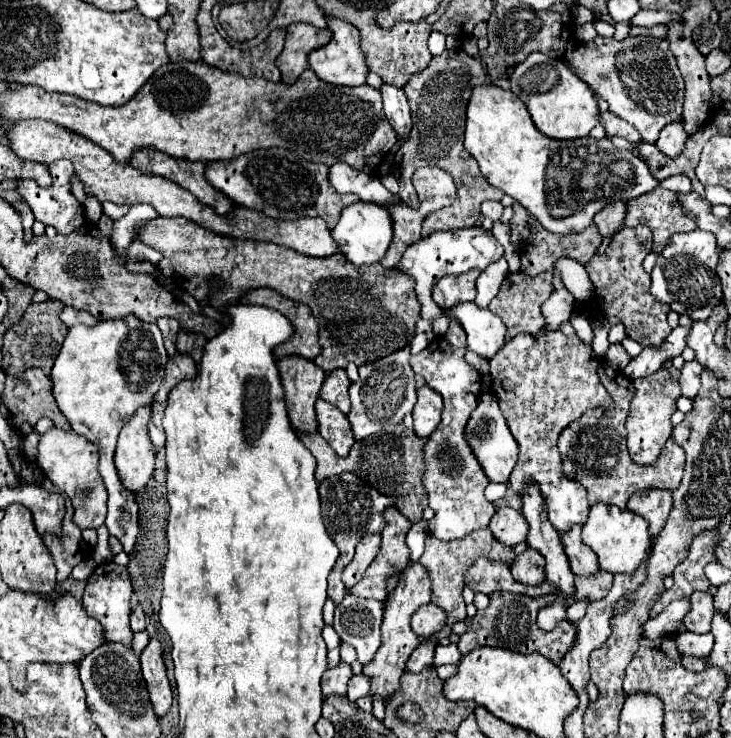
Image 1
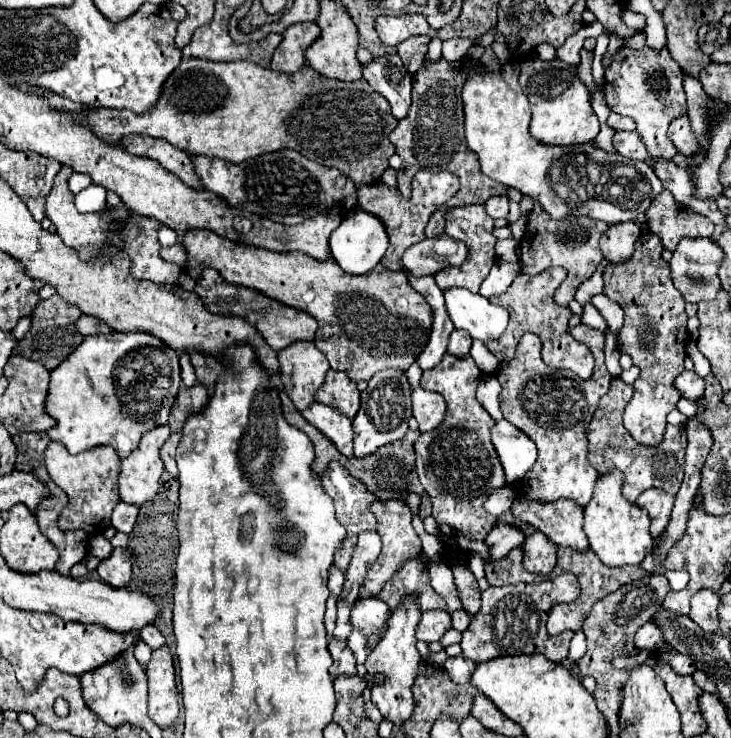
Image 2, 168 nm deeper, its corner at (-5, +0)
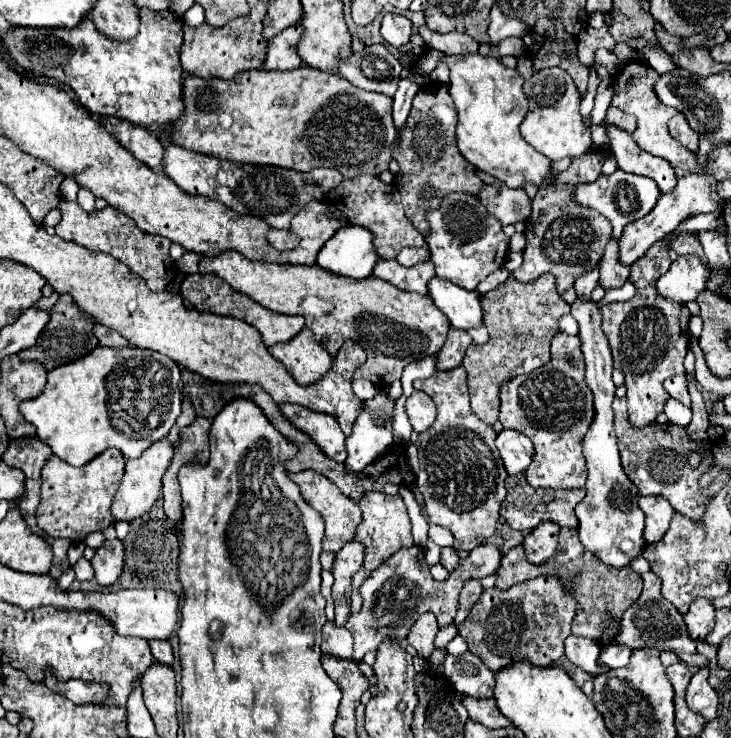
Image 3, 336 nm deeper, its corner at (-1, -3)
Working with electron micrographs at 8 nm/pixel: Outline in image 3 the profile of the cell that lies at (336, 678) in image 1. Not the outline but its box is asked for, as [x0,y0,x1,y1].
[322,622,354,660]

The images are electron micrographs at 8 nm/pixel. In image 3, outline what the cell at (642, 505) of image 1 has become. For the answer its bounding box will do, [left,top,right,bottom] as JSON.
[638,496,674,544]

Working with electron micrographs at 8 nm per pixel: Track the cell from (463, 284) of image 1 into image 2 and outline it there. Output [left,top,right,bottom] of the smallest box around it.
[436,205,498,293]

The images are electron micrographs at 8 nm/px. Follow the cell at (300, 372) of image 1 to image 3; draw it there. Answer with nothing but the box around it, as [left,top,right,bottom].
[268,328,332,386]

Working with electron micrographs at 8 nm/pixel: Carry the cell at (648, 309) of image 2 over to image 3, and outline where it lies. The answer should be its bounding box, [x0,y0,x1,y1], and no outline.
[600,240,690,430]

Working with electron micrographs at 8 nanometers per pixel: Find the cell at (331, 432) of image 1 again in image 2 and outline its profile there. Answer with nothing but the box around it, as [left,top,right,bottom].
[302,403,354,457]

